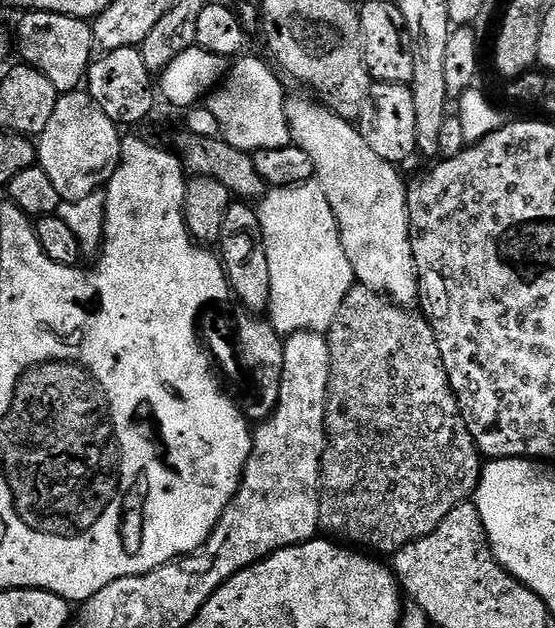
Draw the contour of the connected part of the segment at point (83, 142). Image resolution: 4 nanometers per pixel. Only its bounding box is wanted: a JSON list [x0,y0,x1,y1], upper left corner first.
[36,90,124,201]

